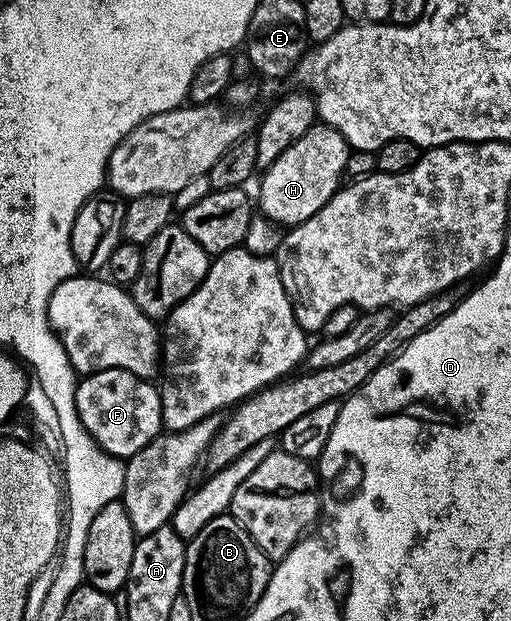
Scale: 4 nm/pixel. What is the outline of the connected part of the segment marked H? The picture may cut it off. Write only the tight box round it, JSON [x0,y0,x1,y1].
[256,125,351,229]

